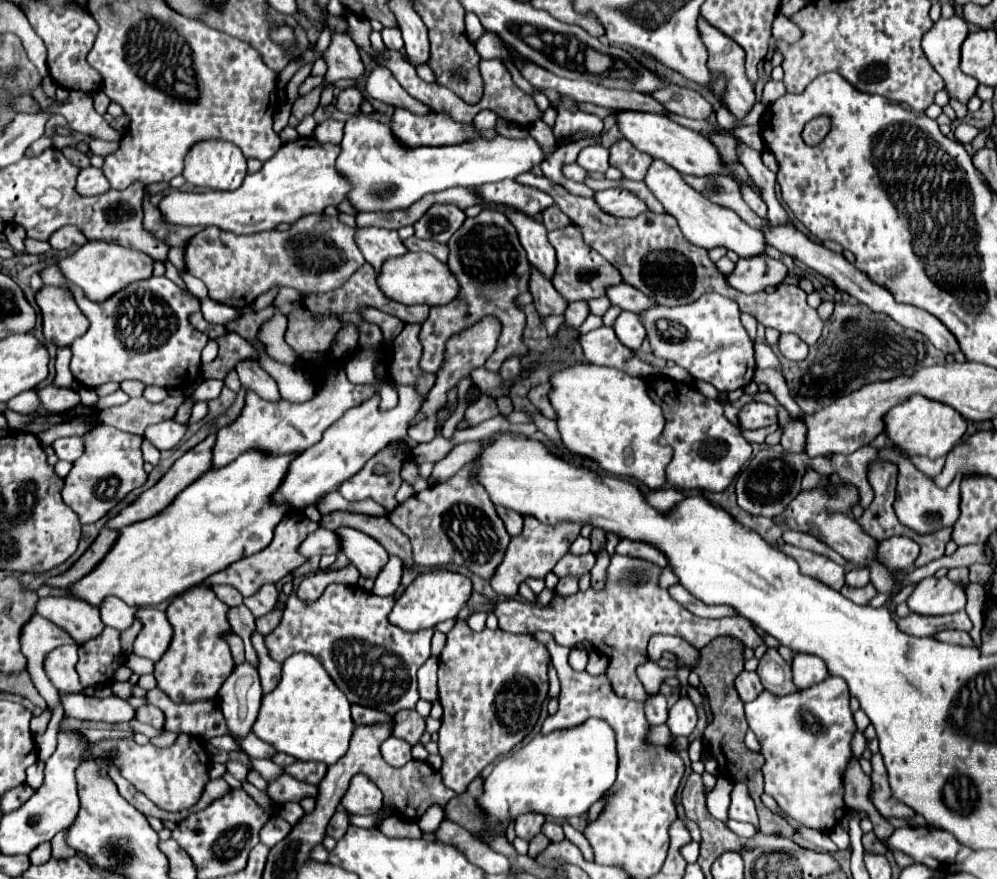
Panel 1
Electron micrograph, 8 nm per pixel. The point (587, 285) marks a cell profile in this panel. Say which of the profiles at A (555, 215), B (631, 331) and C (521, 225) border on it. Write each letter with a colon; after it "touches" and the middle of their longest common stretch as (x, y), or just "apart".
A: touches (560, 227)
B: apart
C: touches (555, 254)

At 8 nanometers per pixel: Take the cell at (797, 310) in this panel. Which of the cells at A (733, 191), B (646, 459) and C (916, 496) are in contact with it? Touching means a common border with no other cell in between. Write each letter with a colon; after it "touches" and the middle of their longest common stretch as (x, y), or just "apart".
A: apart
B: apart
C: apart

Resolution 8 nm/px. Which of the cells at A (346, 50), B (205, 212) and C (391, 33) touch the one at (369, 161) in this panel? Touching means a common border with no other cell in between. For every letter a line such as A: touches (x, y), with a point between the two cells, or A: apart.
A: apart
B: touches (340, 173)
C: apart

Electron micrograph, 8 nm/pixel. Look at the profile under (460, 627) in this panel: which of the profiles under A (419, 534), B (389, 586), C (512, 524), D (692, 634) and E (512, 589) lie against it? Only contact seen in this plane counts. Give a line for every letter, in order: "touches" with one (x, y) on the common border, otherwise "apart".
A: apart
B: apart
C: apart
D: touches (514, 632)
E: apart

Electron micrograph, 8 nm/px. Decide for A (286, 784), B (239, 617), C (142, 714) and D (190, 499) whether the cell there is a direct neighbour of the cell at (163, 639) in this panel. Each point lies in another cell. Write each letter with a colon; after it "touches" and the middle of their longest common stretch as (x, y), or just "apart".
A: apart
B: apart
C: apart
D: touches (148, 606)

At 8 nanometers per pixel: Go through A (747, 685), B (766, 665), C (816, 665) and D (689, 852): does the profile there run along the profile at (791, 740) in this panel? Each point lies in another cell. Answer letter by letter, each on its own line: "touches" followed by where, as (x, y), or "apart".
A: touches (754, 699)
B: touches (779, 694)
C: touches (812, 684)
D: apart

